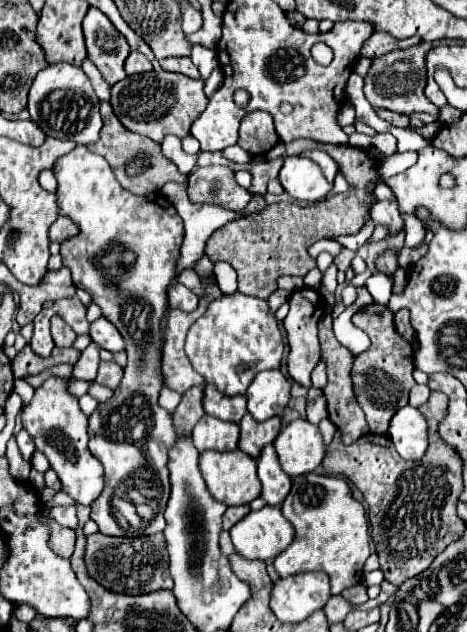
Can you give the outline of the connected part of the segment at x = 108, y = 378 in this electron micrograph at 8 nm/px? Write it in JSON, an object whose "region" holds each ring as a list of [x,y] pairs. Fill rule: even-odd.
{"region":[[[100,362],[98,376],[96,376],[98,384],[114,390],[120,384],[120,380],[122,380],[122,368],[116,362]]]}

